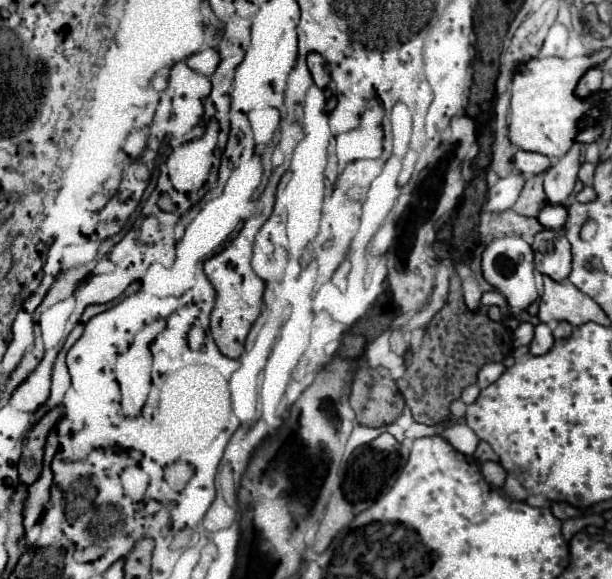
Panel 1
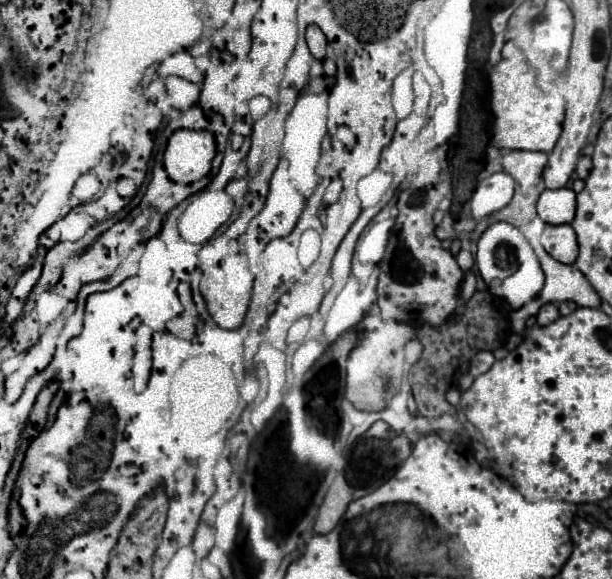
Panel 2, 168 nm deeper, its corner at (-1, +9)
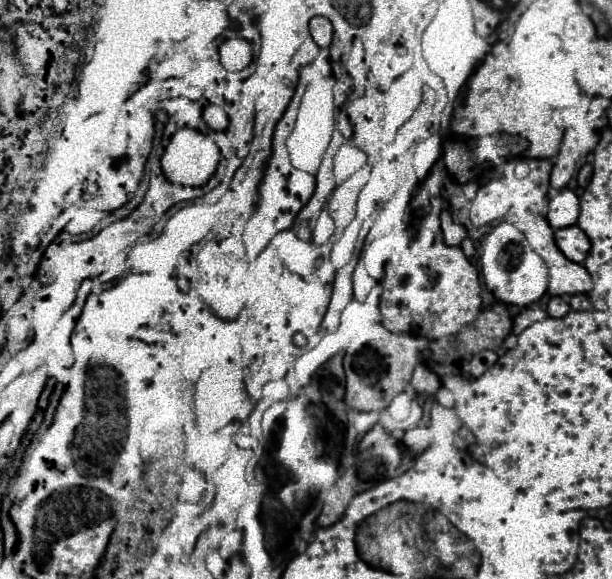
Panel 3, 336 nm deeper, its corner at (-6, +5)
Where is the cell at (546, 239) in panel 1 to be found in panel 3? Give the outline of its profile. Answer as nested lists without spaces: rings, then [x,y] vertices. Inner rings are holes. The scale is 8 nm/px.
[[[566,226],[554,230],[554,242],[562,250],[562,254],[572,262],[584,262],[590,250],[590,242],[578,226]]]

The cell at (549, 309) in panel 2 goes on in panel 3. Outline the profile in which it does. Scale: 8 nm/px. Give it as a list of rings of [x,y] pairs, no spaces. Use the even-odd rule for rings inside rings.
[[[552,296],[550,302],[548,302],[548,316],[552,318],[562,318],[570,312],[570,304],[564,302],[566,298],[560,298],[560,296]]]

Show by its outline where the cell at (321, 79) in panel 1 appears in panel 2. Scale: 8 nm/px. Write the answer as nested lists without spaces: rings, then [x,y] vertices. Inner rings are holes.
[[[309,26],[307,28],[305,39],[313,56],[317,56],[317,58],[326,57],[328,40],[325,34],[321,34],[321,30],[317,26]]]

